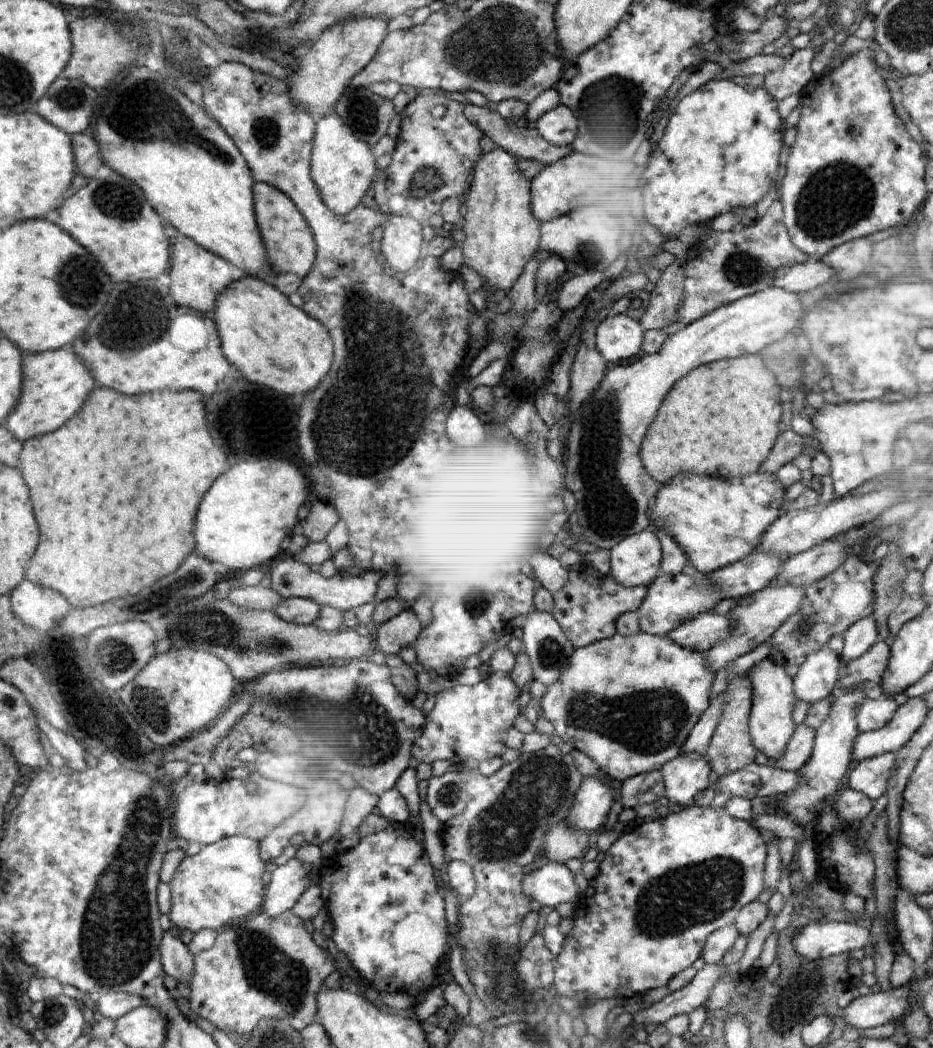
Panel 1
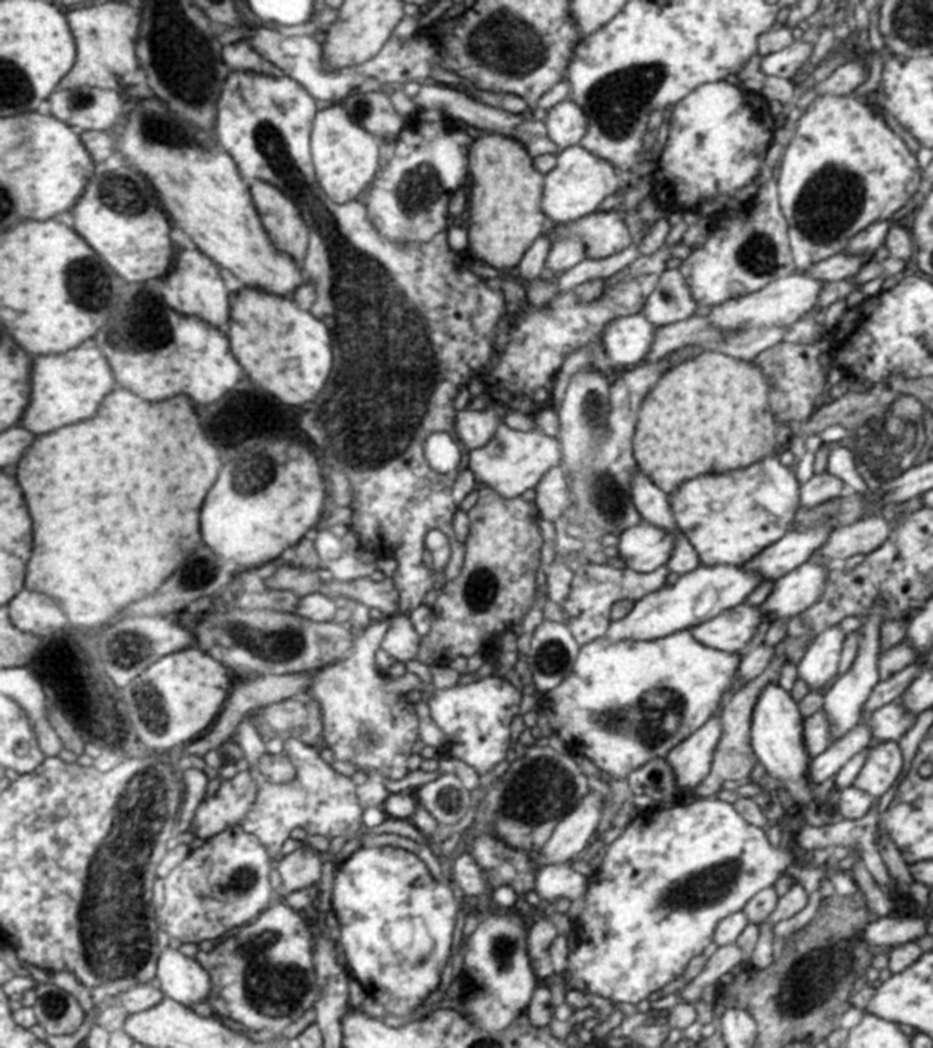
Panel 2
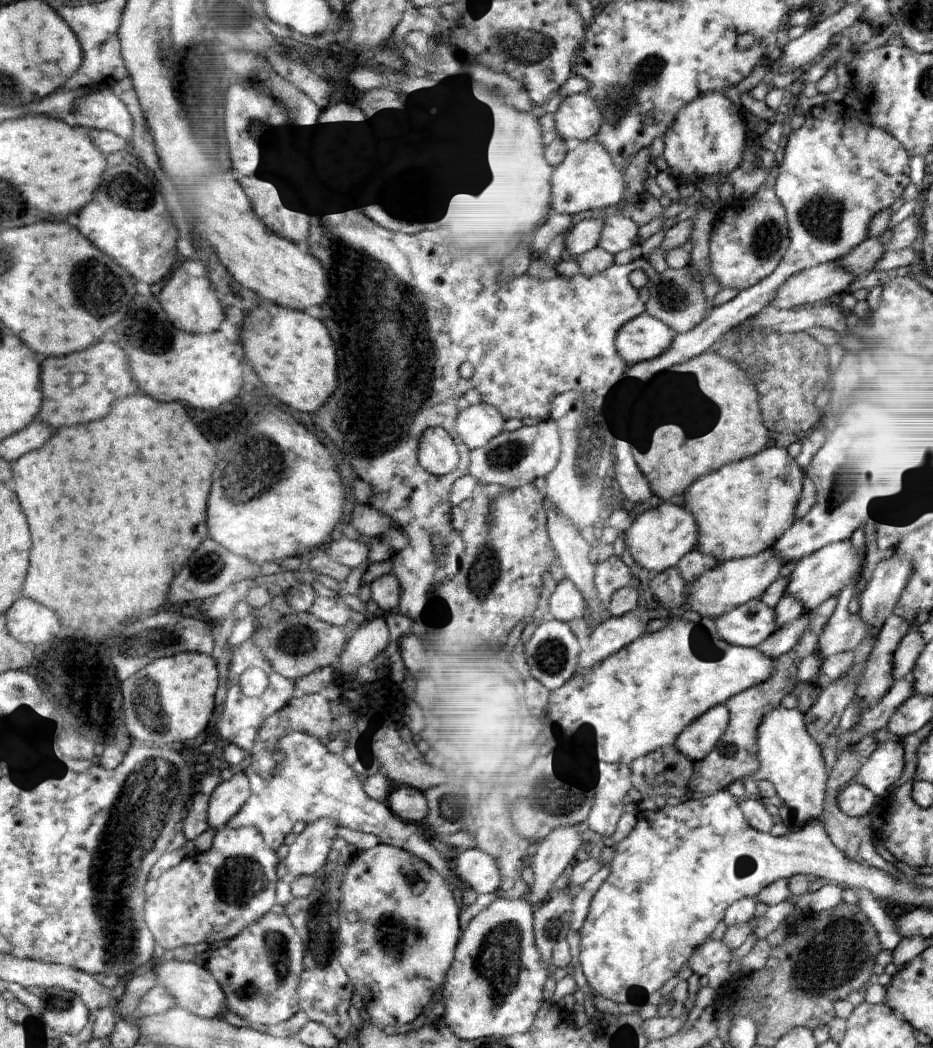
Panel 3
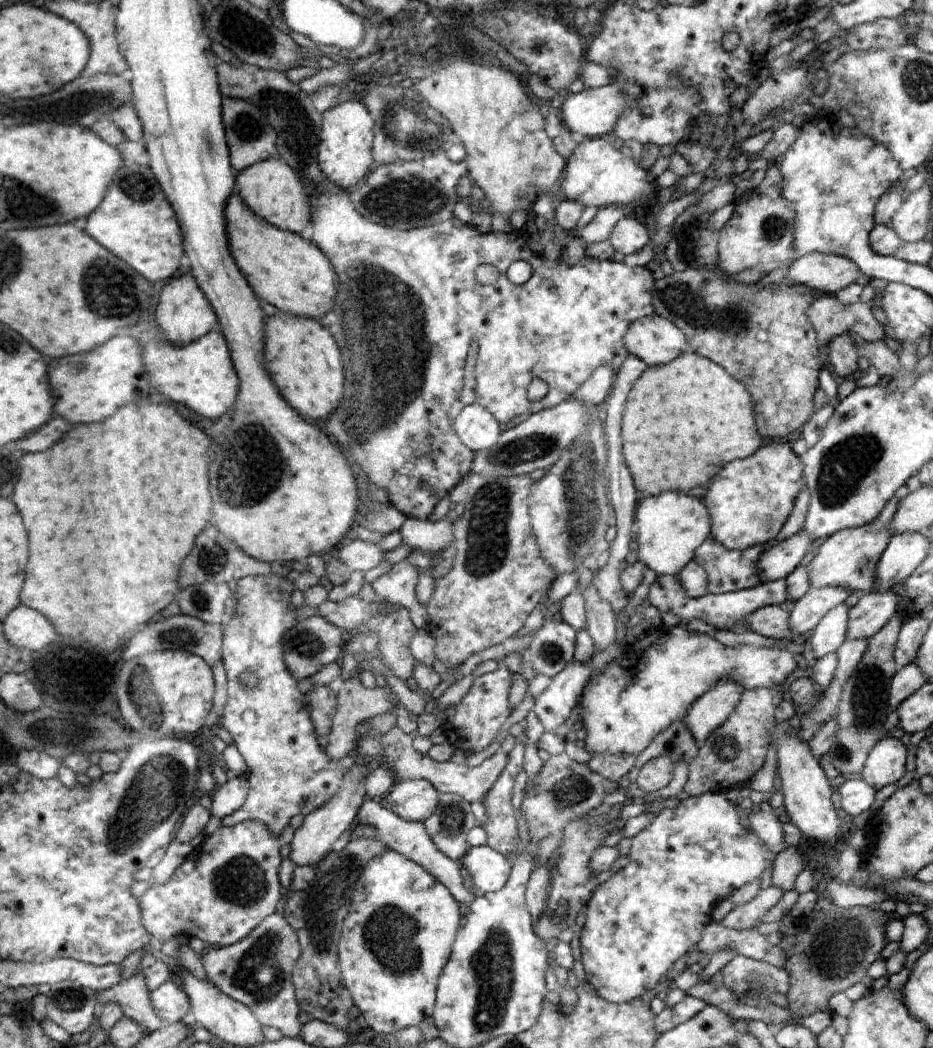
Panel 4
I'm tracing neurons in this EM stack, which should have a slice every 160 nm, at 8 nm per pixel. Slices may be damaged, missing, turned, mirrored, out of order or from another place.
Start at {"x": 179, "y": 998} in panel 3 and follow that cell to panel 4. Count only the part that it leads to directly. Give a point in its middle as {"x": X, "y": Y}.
{"x": 235, "y": 1024}

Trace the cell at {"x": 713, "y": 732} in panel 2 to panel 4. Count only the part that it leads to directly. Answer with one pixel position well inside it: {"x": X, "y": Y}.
{"x": 714, "y": 709}

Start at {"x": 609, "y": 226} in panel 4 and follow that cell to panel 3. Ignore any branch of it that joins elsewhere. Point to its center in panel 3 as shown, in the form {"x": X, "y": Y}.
{"x": 585, "y": 236}

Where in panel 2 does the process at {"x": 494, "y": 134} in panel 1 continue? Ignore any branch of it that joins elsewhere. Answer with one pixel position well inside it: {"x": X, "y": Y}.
{"x": 534, "y": 137}

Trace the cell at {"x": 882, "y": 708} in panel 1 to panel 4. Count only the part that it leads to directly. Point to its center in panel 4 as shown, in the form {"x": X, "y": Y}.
{"x": 923, "y": 709}

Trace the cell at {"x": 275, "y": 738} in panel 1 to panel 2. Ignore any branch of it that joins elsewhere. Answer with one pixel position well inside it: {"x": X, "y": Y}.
{"x": 298, "y": 719}

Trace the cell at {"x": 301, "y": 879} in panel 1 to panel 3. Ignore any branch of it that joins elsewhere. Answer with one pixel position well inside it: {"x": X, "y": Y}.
{"x": 309, "y": 852}

